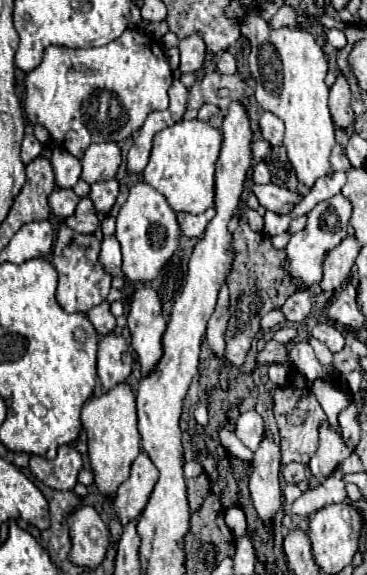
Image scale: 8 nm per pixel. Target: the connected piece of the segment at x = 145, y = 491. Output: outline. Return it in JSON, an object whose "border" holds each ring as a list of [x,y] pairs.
{"border":[[[145,451],[139,453],[139,457],[131,463],[131,475],[127,481],[119,485],[117,497],[115,497],[115,511],[125,525],[129,517],[139,517],[141,509],[145,509],[145,501],[149,501],[149,493],[153,491],[153,485],[157,483],[157,467],[149,459]]]}

